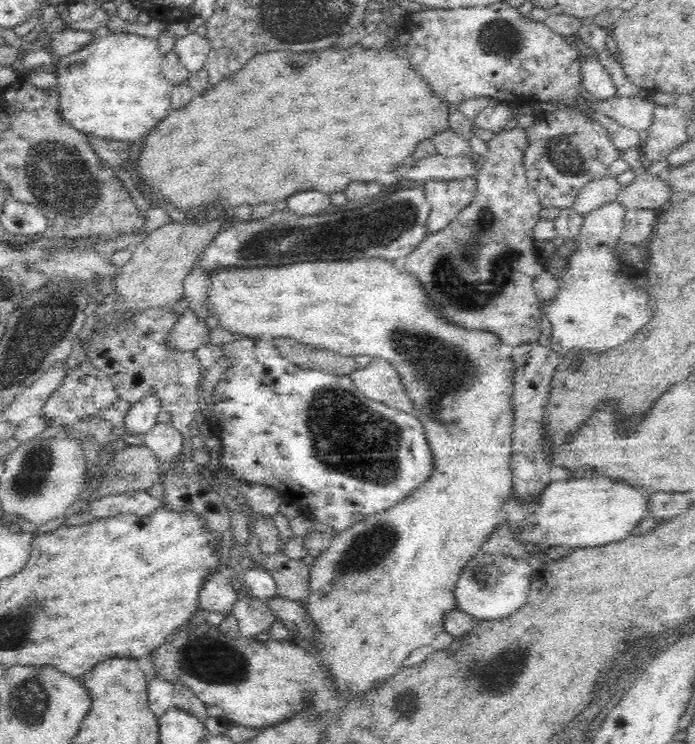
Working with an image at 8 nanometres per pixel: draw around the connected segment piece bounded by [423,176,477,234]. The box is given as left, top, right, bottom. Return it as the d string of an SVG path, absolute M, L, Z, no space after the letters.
M469 176L464 180L430 180L423 184L427 199L432 205L428 234L448 226L470 204L476 195L476 184L476 179Z

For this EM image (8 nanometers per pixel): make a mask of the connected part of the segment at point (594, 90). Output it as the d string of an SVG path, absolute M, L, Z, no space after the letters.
M585 55L586 62L582 66L582 84L589 92L591 97L596 100L611 100L618 96L618 88L614 86L614 80L610 77L607 69L600 64L597 55Z

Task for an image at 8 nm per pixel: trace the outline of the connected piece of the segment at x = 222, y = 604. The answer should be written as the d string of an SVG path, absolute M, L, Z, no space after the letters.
M224 569L209 578L209 582L200 592L199 606L205 611L220 612L224 616L234 612L234 604L240 600L240 596L232 585L230 573L230 569Z

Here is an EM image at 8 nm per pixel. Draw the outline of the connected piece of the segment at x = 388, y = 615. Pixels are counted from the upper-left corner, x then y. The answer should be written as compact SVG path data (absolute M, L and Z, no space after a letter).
M362 257L351 259L319 260L298 262L294 266L278 266L263 268L216 270L212 272L208 284L208 300L206 305L209 313L218 317L219 325L230 331L230 333L243 334L248 337L260 336L273 339L275 337L290 337L297 341L308 343L314 348L322 350L332 350L346 357L378 356L384 361L390 362L391 366L398 371L402 384L412 401L412 412L424 428L425 440L427 440L429 452L431 452L432 468L426 482L420 483L412 489L404 498L398 499L392 506L381 511L374 511L360 522L349 526L346 530L334 535L326 550L321 555L315 557L311 564L312 571L310 577L310 591L312 596L304 602L304 607L312 613L314 623L318 625L320 634L316 638L314 648L316 656L328 665L334 681L338 683L336 687L342 687L344 691L350 691L350 700L359 697L362 693L376 687L376 682L388 678L388 674L394 674L402 667L410 653L421 646L431 645L433 639L444 632L444 618L448 612L457 609L456 606L456 584L465 570L465 566L488 540L500 525L504 523L504 504L510 500L512 494L512 470L510 470L510 458L512 458L512 424L514 424L514 376L516 376L516 362L512 356L504 356L500 352L502 339L498 333L488 330L477 330L477 328L467 328L463 324L457 324L444 316L434 300L430 298L428 290L424 284L412 274L404 270L396 270L398 262L384 257Z

